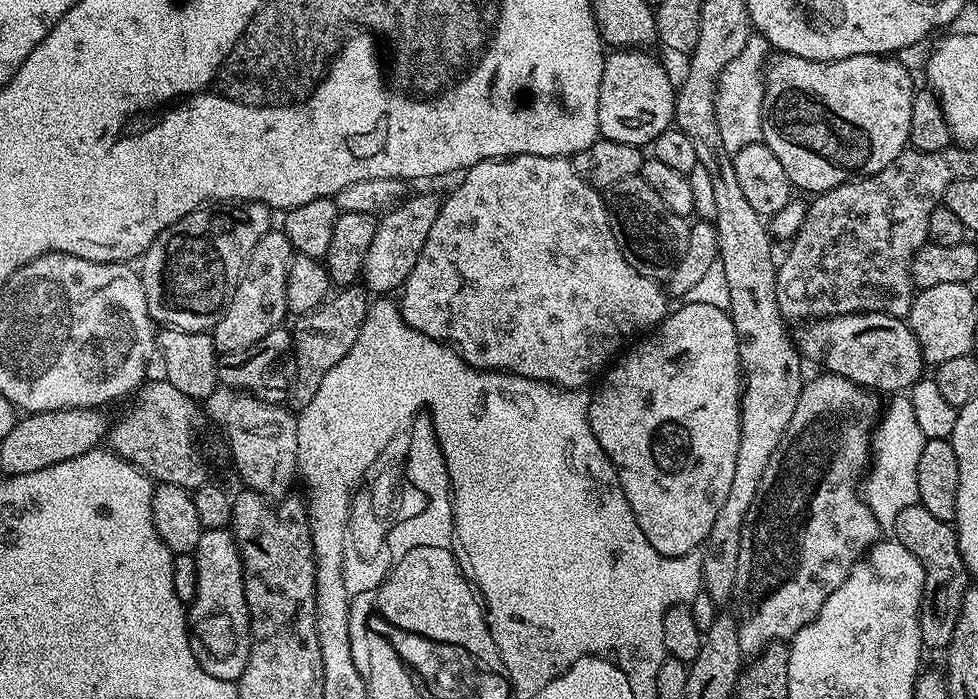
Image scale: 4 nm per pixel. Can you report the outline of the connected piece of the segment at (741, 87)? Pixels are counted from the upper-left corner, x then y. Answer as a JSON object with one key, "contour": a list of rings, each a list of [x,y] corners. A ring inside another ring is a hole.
{"contour":[[[753,34],[746,42],[746,50],[738,54],[722,70],[716,87],[716,113],[718,131],[722,133],[722,143],[726,150],[735,154],[744,146],[761,143],[762,140],[762,102],[764,101],[764,81],[766,65],[769,63],[770,45],[765,36]]]}

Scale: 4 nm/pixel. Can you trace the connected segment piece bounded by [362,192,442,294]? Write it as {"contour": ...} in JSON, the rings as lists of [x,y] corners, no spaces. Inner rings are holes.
{"contour":[[[424,192],[421,196],[411,196],[377,219],[374,242],[366,252],[362,273],[363,287],[369,293],[392,294],[392,291],[395,293],[403,289],[410,270],[414,270],[414,262],[418,262],[418,254],[422,254],[422,246],[430,235],[430,226],[434,226],[434,218],[438,218],[442,203],[439,195],[436,197],[432,192]]]}

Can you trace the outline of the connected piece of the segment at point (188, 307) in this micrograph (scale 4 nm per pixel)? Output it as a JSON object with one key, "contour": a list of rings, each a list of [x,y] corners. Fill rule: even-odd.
{"contour":[[[228,202],[223,206],[205,206],[195,208],[178,222],[174,222],[144,252],[138,260],[138,271],[142,290],[146,294],[146,306],[153,325],[163,326],[168,330],[181,332],[208,332],[215,328],[220,320],[220,313],[230,302],[244,271],[250,250],[262,234],[272,227],[273,209],[259,202]]]}

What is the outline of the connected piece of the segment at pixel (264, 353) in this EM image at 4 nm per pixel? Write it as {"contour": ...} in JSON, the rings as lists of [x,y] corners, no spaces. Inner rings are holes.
{"contour":[[[281,326],[270,330],[266,338],[258,338],[254,346],[246,346],[246,350],[225,352],[216,361],[216,378],[221,385],[236,388],[237,393],[257,396],[260,400],[269,400],[279,404],[289,399],[292,391],[292,378],[296,374],[296,358],[292,333]]]}

